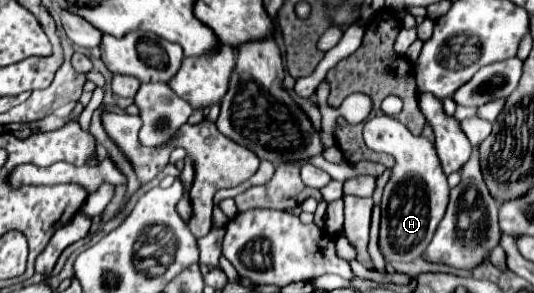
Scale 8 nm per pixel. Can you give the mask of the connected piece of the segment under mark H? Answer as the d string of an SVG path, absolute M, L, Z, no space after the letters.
M376 116L364 124L364 142L370 150L382 150L396 158L392 178L382 196L382 220L380 220L380 252L388 262L414 262L424 256L428 242L432 240L440 220L448 206L448 182L442 172L438 154L424 136L412 136L412 132L390 116Z

